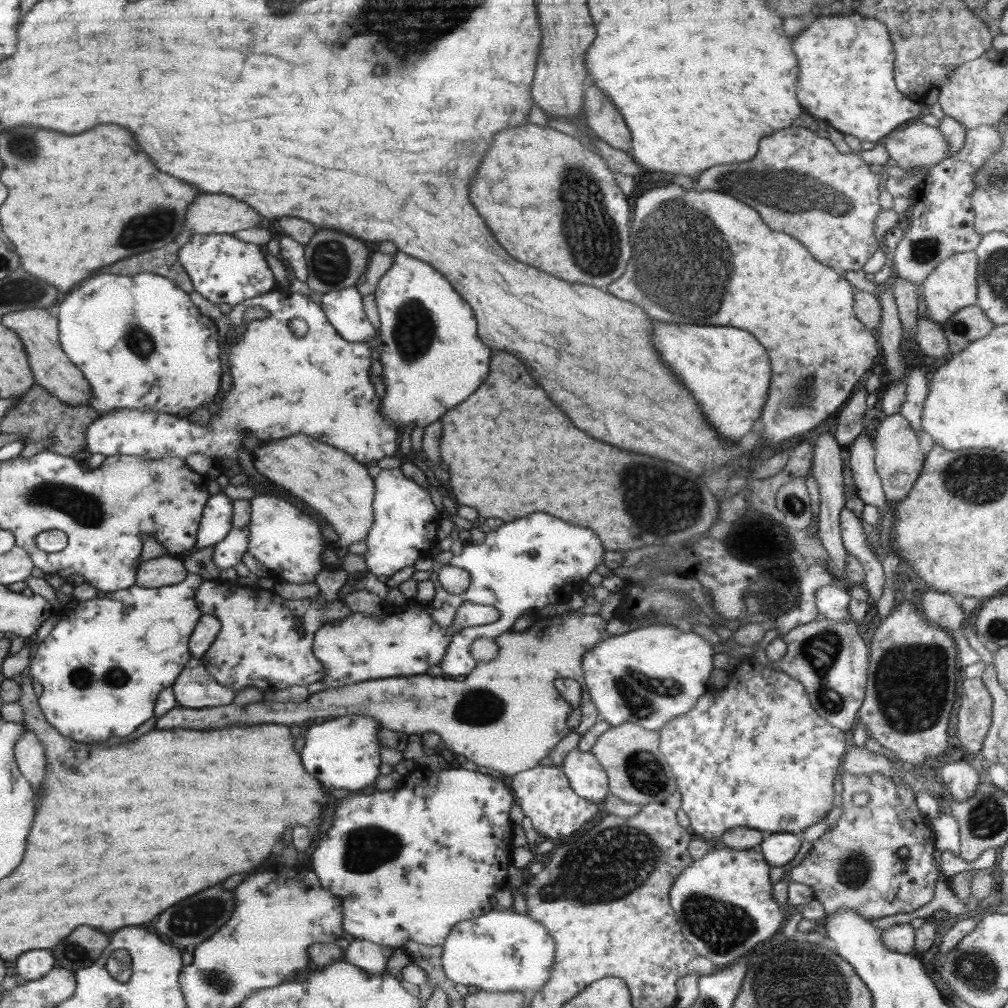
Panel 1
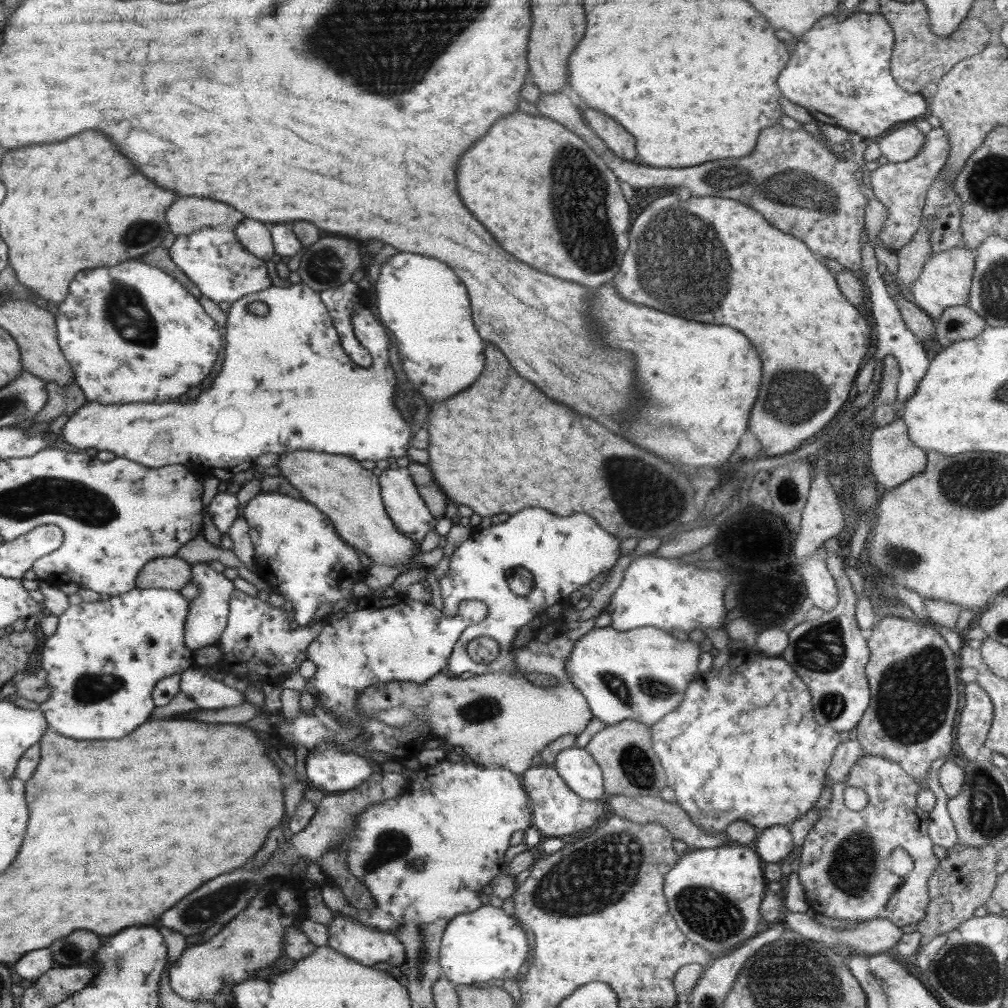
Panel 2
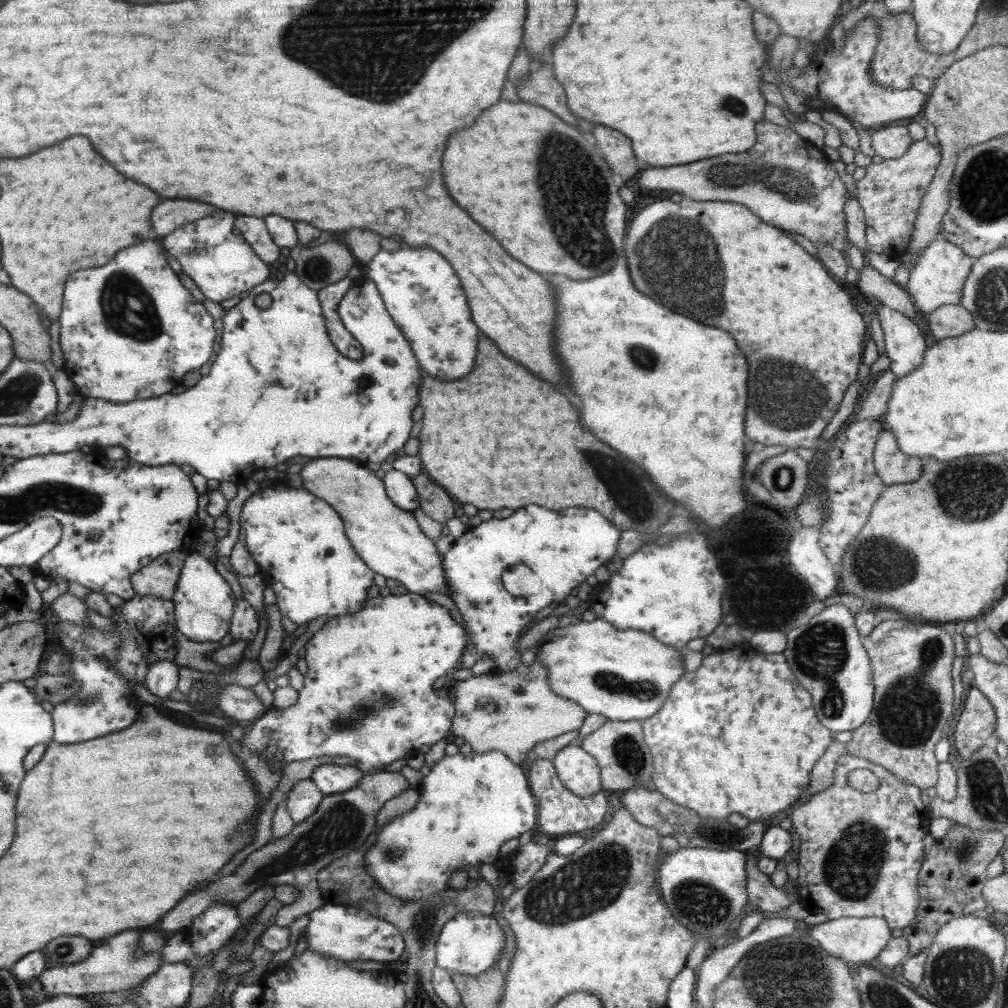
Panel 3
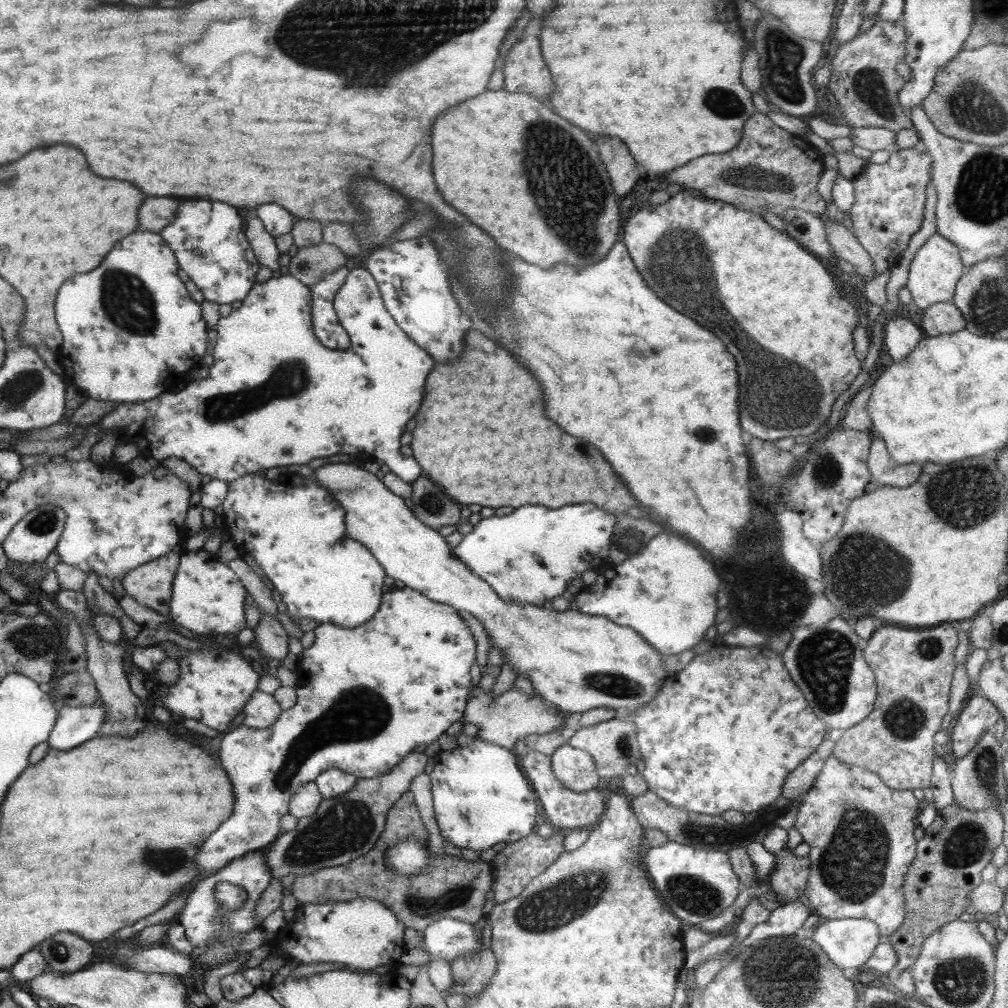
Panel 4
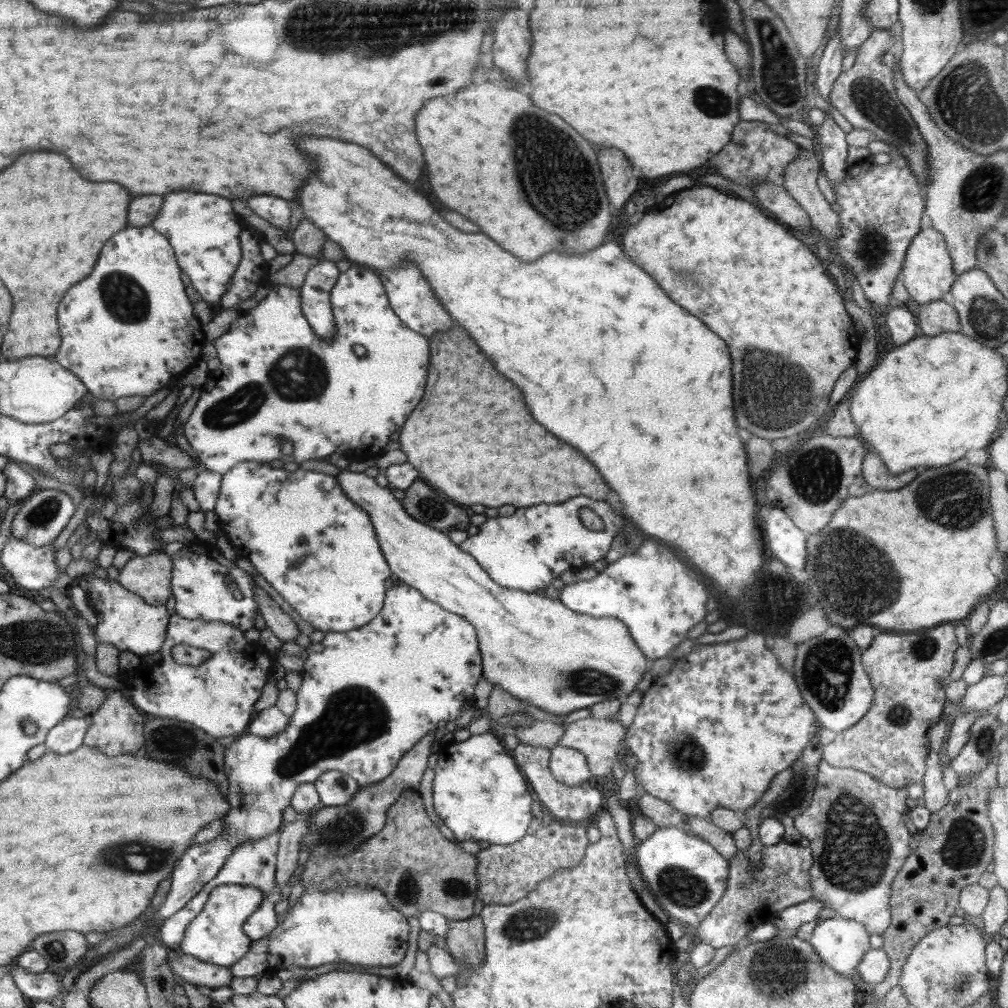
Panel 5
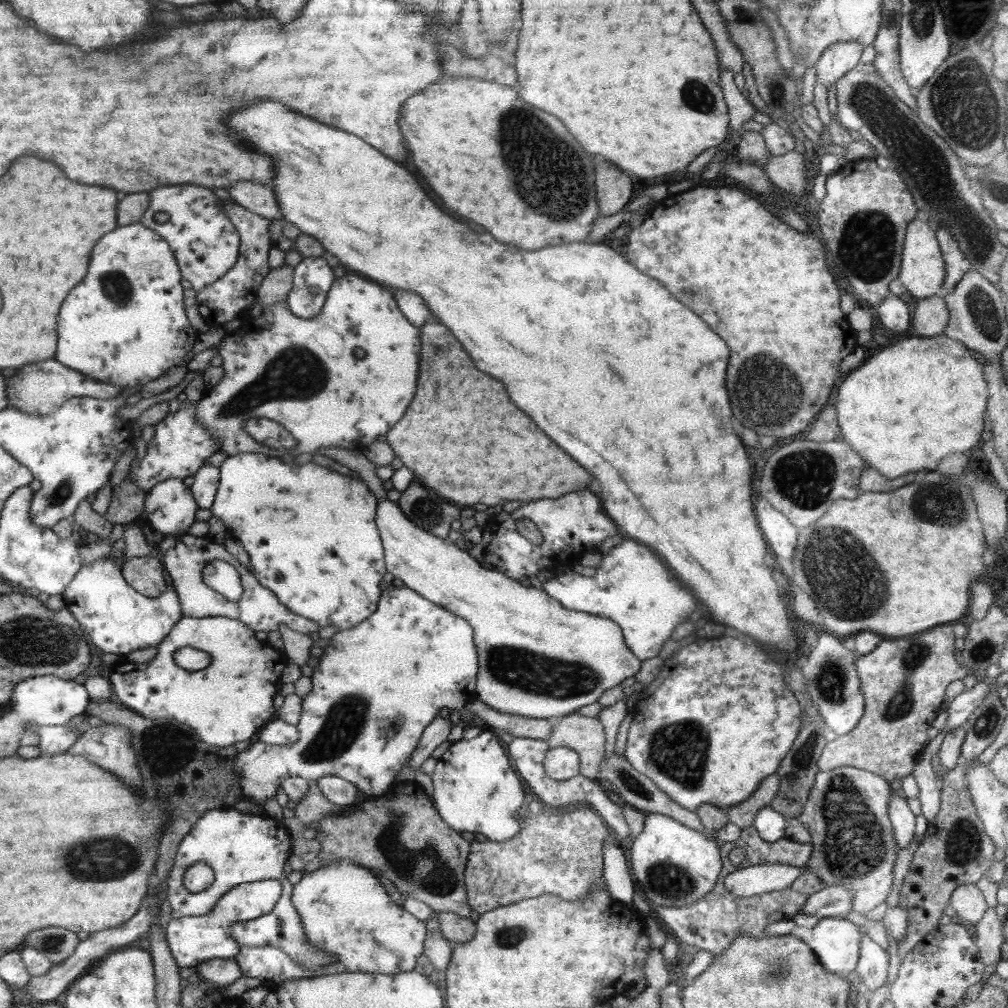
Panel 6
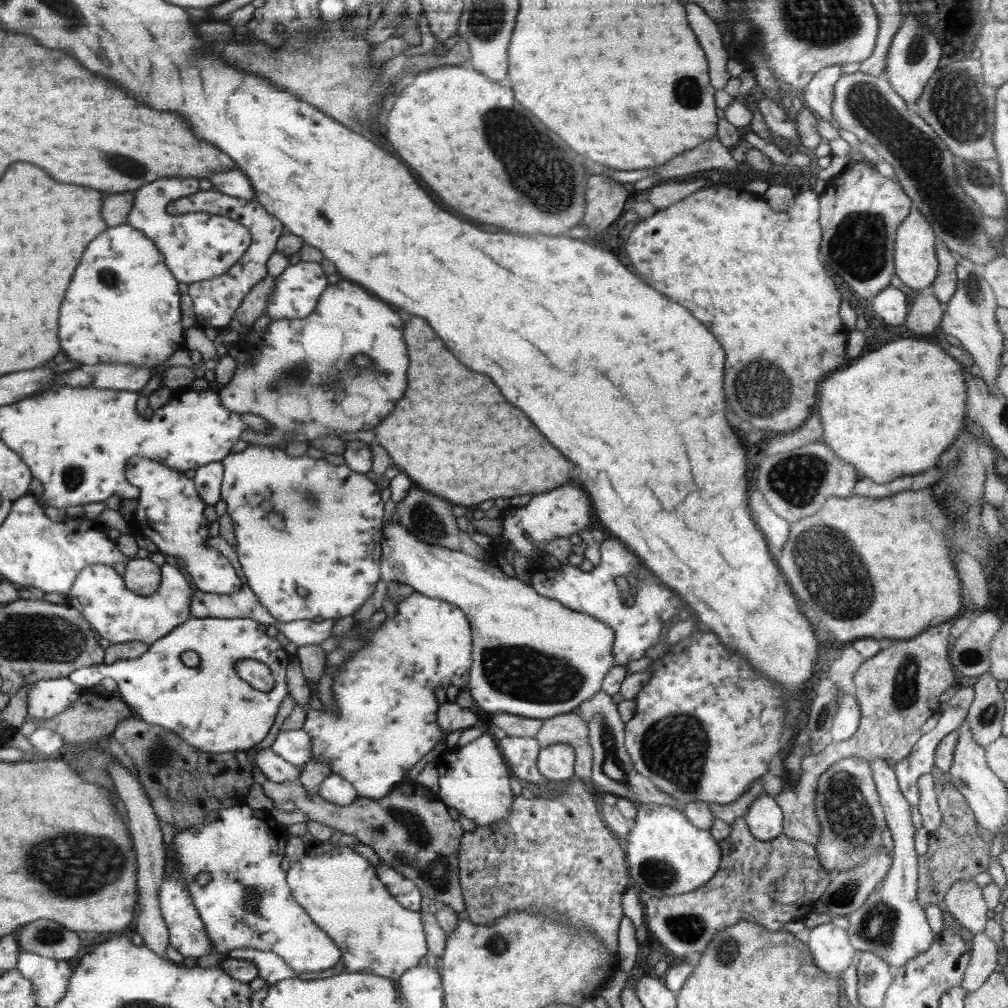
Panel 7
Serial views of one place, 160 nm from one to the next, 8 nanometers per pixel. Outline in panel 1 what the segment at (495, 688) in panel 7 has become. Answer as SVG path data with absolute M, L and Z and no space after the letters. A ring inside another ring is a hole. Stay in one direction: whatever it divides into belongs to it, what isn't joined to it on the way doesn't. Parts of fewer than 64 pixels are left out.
M293 434L277 441L263 442L252 452L254 467L290 495L302 500L316 512L323 514L333 526L339 539L335 547L344 552L350 546L365 541L373 525L374 479L366 466L343 450L318 442L307 434ZM662 624L636 625L626 633L602 639L595 648L587 650L582 659L586 686L600 718L611 726L632 723L646 730L659 731L672 718L690 712L690 708L706 692L714 670L712 647L709 641L694 631L683 632L678 627Z

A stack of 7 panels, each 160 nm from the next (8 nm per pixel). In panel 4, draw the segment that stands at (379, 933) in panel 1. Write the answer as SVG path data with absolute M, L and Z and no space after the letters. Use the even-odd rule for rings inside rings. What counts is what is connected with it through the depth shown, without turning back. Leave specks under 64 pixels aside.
M476 736L468 747L456 747L451 751L440 751L429 774L433 810L442 837L459 849L473 850L478 853L505 842L512 843L528 837L534 828L536 818L536 794L520 766L520 759L514 751L502 748L492 742L484 742ZM408 838L385 852L385 864L402 877L414 877L428 867L429 856L414 838Z

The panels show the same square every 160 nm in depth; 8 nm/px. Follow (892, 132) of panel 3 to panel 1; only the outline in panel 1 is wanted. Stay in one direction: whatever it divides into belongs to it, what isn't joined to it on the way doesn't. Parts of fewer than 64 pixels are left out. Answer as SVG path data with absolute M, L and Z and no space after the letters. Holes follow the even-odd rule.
M918 121L910 125L904 125L902 130L893 130L886 136L884 146L888 151L889 158L895 161L896 166L902 169L926 168L931 169L949 156L949 142L942 137L938 127L930 126L925 122Z

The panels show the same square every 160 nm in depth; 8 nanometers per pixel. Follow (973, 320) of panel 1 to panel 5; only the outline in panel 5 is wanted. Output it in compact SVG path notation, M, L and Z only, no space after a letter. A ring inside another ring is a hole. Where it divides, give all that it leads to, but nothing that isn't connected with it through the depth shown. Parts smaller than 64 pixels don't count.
M940 299L920 305L918 325L920 335L935 336L945 332L960 333L960 321L950 301Z

